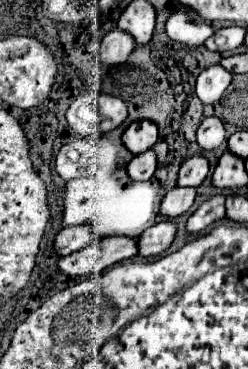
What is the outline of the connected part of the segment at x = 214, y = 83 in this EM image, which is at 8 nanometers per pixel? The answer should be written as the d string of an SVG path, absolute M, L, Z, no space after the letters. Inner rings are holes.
M212 65L198 75L196 95L202 103L216 103L224 95L230 81L232 81L232 73L224 71L224 67L220 65Z

